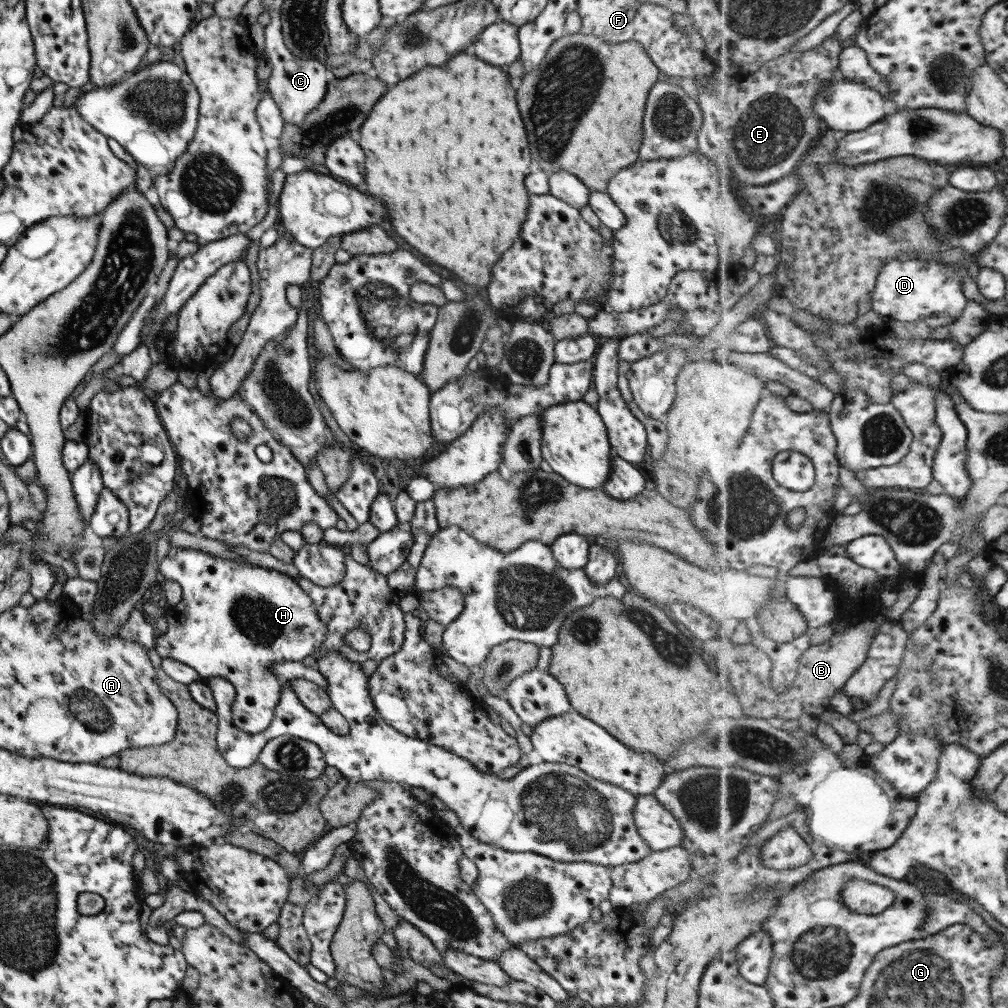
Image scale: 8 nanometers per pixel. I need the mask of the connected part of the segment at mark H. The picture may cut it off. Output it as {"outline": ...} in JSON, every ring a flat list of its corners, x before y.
{"outline":[[171,547,158,564,158,571,164,581,176,582,182,593,181,600,168,606,163,613,167,628,154,639,155,652,161,659,170,658,194,668,199,680,221,677,224,684,234,690,231,723,243,734,258,735,271,723,273,710,280,700,280,681,270,670,272,662,299,662,322,647,327,627,321,622,311,598,286,574,249,561,240,564,228,558,211,556,200,550]]}

